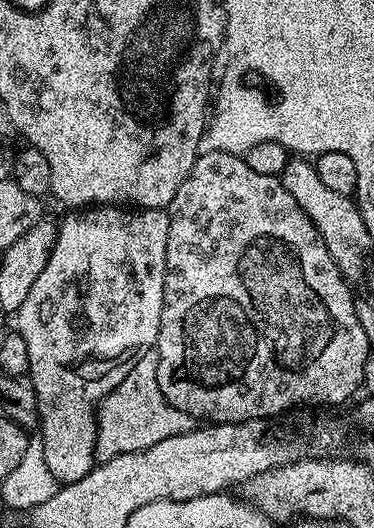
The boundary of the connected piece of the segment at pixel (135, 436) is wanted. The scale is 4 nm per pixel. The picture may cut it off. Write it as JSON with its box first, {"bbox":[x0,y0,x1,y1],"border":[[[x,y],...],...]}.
{"bbox":[94,348,196,462],"border":[[[152,348],[140,357],[139,363],[135,363],[127,379],[123,379],[119,387],[109,393],[98,406],[94,453],[98,462],[115,458],[117,455],[130,454],[131,451],[145,450],[172,435],[185,434],[196,428],[196,418],[167,403],[166,397],[159,390],[157,377],[158,353],[156,348]]]}

